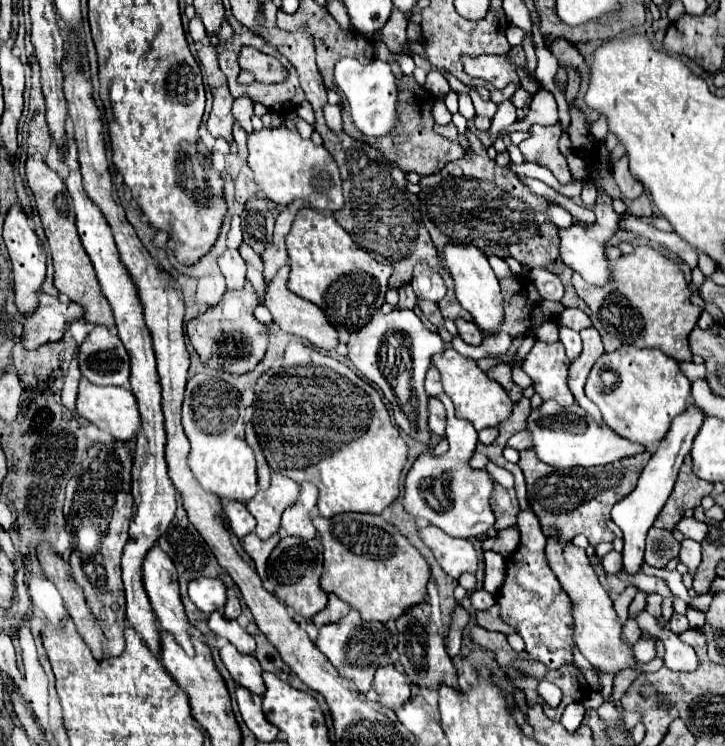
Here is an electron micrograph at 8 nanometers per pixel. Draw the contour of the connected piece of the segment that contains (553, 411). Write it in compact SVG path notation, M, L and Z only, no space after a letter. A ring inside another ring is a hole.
M544 401L544 405L530 413L528 431L534 437L534 451L546 465L554 469L568 469L568 467L594 467L594 465L608 465L626 457L634 457L644 453L646 447L632 443L612 431L608 425L598 423L590 413L586 413L578 403L570 409L560 407L554 401Z

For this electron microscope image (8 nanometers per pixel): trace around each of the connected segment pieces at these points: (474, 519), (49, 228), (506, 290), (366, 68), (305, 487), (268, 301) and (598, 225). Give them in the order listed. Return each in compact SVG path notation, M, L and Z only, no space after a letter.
M442 393L436 396L446 409L447 424L445 437L449 442L449 450L444 457L434 457L420 453L410 467L404 483L404 511L430 521L430 525L440 527L444 533L452 537L480 537L488 529L494 527L494 513L490 509L490 493L492 493L492 479L486 471L470 469L468 461L474 453L478 443L478 433L470 421L456 419L454 404L450 398Z
M34 153L26 161L26 179L36 199L36 209L50 245L52 263L54 263L54 285L56 289L66 295L70 301L80 303L86 309L84 321L92 325L106 325L108 329L114 329L114 317L110 311L110 305L106 297L102 295L102 289L98 285L96 273L92 269L92 261L86 257L84 247L80 245L80 237L74 225L74 209L72 209L72 197L64 185L64 181L58 177L56 171L52 171L40 153Z
M508 275L504 279L500 279L500 287L502 287L502 297L504 297L504 319L498 331L508 333L512 339L522 335L522 337L536 337L536 329L544 323L544 321L558 321L560 313L564 311L562 303L548 303L548 311L544 305L544 299L538 295L532 279L528 275Z
M346 57L338 61L334 71L334 81L344 91L352 109L352 119L366 137L380 137L390 133L396 127L398 91L396 91L396 77L392 75L392 69L388 63L372 61L368 65L360 65L356 59Z
M312 483L300 485L298 501L294 505L290 505L282 515L282 527L288 535L302 537L302 539L316 537L316 527L312 525L312 517L310 517L310 513L316 507L316 497L318 497L316 485L312 485Z
M284 265L284 267L276 273L276 277L270 281L268 291L266 291L264 305L266 305L268 311L272 313L274 323L278 323L282 331L292 333L292 335L298 335L298 337L310 341L312 345L316 345L316 347L320 347L320 349L326 349L326 351L336 349L336 345L338 345L338 331L330 325L330 321L328 321L326 315L320 311L320 307L316 307L314 303L310 303L310 301L298 297L296 293L292 293L292 291L288 289L288 273L290 273L290 267Z
M600 195L600 199L604 203L594 205L594 213L596 213L596 221L594 223L587 224L584 228L578 224L573 224L567 229L559 230L559 250L564 265L570 267L572 271L578 271L584 277L584 281L588 281L590 285L606 285L606 283L610 283L612 275L610 275L610 265L608 265L608 259L606 259L606 243L620 229L618 227L620 215L614 213L614 209L606 201L606 197Z

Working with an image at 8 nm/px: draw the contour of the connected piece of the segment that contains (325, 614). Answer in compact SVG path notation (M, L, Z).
M328 595L328 605L326 605L326 609L320 611L312 621L314 621L314 625L322 627L322 625L326 625L326 623L336 623L336 621L340 621L344 615L348 615L348 611L350 611L350 605L348 605L348 603L340 601L336 595Z

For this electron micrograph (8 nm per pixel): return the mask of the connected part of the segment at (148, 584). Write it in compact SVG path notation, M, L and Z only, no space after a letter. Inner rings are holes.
M154 545L146 559L144 559L144 587L146 587L146 593L150 597L150 605L160 621L160 627L164 631L168 631L170 635L174 635L176 643L192 657L194 655L194 645L192 645L192 625L188 621L188 615L184 611L184 605L182 605L182 599L180 599L180 587L178 587L178 573L176 573L176 567L172 565L172 559L158 547Z

